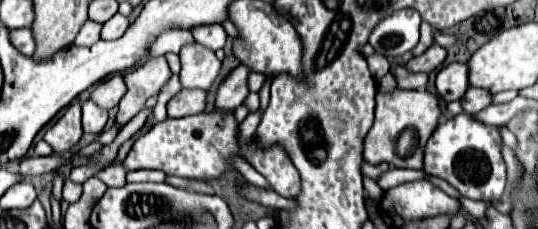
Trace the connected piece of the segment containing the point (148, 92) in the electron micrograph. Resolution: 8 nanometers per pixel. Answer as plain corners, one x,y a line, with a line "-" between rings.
152,58
138,68
124,74
128,84
128,92
124,100
120,100
120,110
116,116
116,126
124,128
138,112
146,108
146,100
158,96
162,86
170,80
172,72
168,68
166,58

